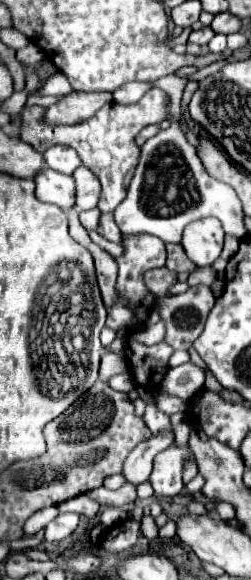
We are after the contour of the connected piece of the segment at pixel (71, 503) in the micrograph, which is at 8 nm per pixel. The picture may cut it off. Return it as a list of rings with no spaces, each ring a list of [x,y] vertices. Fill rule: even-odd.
[[[79,495],[79,497],[73,497],[73,499],[65,501],[65,503],[61,503],[59,509],[61,509],[63,513],[65,513],[65,511],[75,511],[75,513],[79,513],[79,515],[87,515],[87,517],[91,519],[91,517],[97,515],[97,511],[99,511],[99,503],[93,501],[89,495]]]

